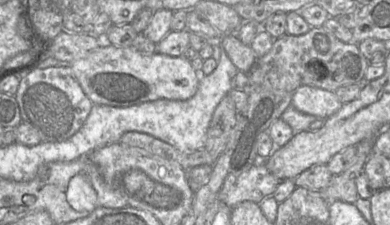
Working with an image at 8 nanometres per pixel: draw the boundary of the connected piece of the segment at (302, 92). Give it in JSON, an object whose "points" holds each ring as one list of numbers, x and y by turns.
{"points":[[300,86,292,96,292,105,300,112,326,119,342,106,334,91,312,86]]}

